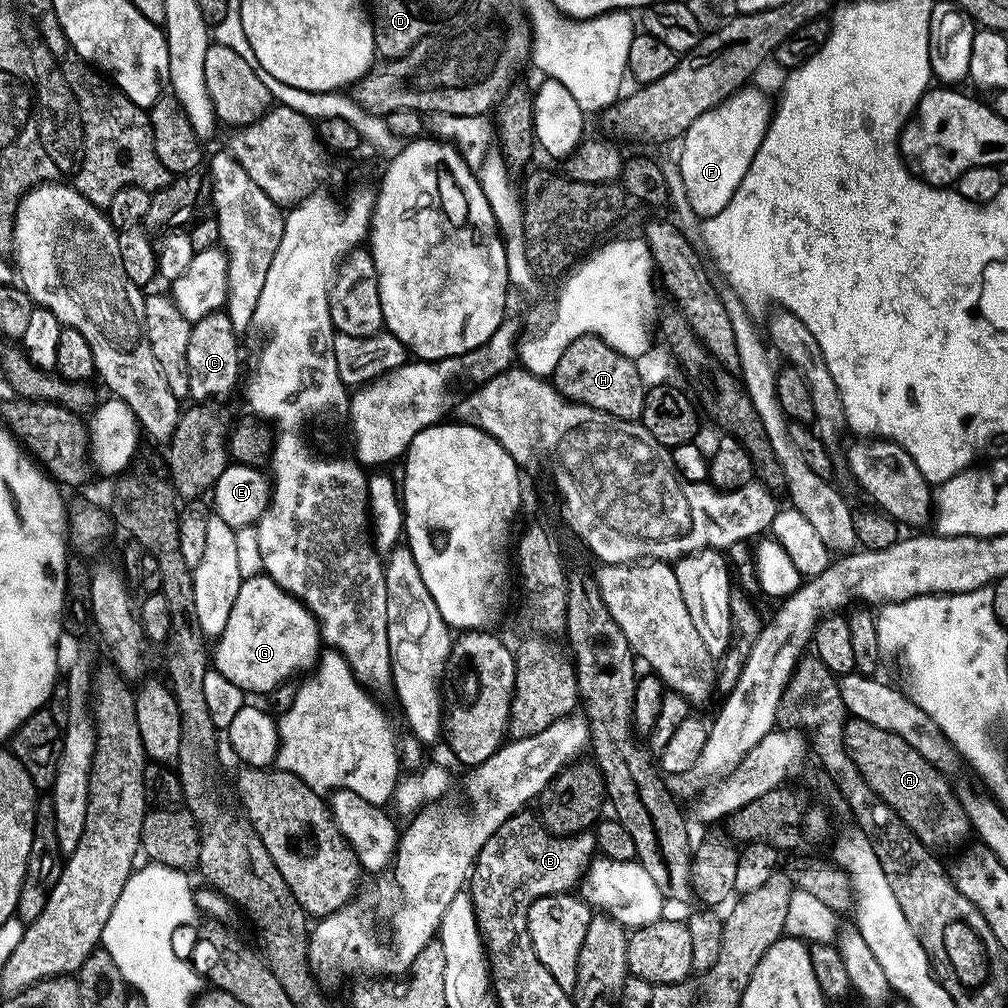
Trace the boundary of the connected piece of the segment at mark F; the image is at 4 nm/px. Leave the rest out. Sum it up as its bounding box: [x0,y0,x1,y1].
[678,87,774,218]

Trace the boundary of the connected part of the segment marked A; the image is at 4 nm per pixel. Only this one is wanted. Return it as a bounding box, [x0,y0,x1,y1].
[844,719,970,850]

